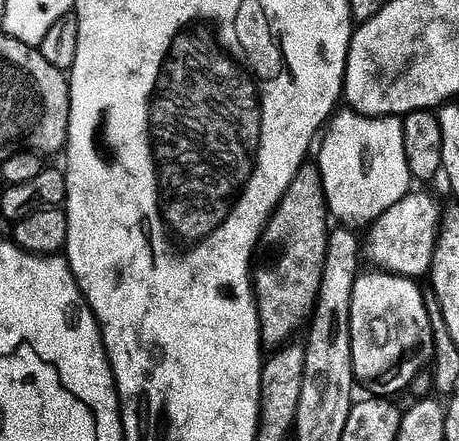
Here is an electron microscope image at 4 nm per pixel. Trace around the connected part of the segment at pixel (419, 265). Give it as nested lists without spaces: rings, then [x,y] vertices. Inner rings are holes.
[[[428,202],[418,205],[418,221],[414,217],[406,218],[405,208],[398,207],[393,212],[385,213],[379,221],[374,222],[369,230],[370,242],[366,253],[375,261],[379,270],[397,274],[401,278],[421,279],[430,271],[430,260],[434,257],[434,242],[438,239],[440,228],[440,209]]]

